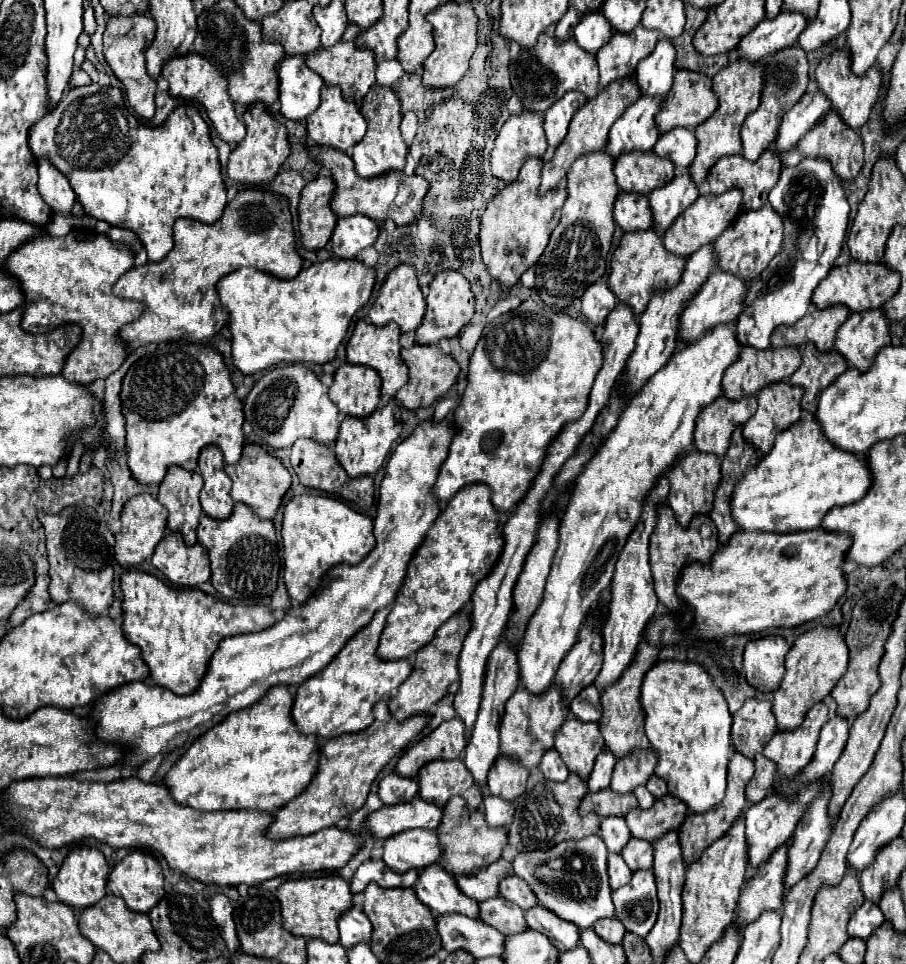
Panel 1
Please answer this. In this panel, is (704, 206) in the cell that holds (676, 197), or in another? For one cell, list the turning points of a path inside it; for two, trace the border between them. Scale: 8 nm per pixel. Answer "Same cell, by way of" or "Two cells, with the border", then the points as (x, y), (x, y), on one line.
Two cells, with the border (662, 237), (673, 225), (673, 222), (687, 208), (690, 208), (691, 204), (694, 204), (700, 195)

